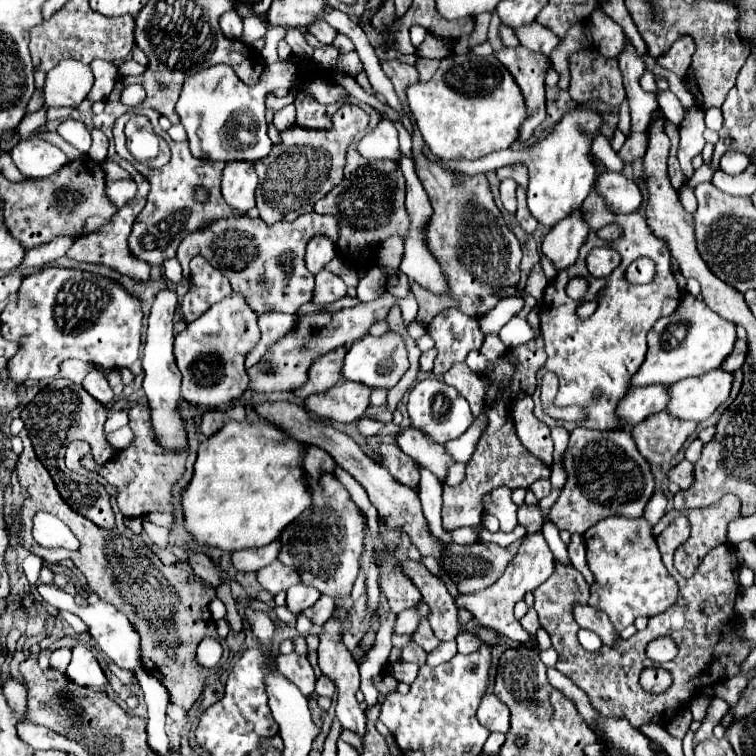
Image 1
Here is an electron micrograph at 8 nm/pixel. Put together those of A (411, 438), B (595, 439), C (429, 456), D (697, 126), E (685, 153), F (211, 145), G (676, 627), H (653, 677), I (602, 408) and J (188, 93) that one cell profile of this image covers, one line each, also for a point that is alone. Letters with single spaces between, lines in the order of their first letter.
A C
B
D E
F J
G
H
I

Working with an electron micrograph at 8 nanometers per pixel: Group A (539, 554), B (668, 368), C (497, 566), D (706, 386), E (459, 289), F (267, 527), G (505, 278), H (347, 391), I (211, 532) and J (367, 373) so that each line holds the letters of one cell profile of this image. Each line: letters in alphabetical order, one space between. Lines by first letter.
A
B
C
D
E G
F I
H
J

